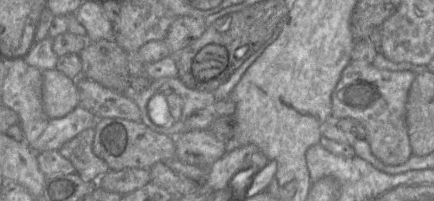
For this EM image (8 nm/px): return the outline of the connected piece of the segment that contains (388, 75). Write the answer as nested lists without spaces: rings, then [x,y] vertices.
[[[350,61],[341,73],[340,79],[331,95],[331,120],[352,118],[363,125],[366,130],[366,141],[372,154],[386,165],[400,165],[412,155],[406,127],[406,102],[411,84],[415,78],[412,71],[389,71],[378,69],[371,63]]]

